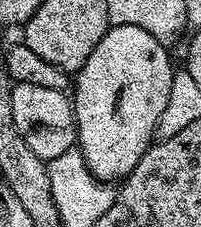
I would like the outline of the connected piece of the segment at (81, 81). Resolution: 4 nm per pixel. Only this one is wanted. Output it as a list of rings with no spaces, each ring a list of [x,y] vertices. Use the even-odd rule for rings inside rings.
[[[117,25],[108,27],[107,32],[93,46],[93,54],[73,80],[73,111],[77,147],[83,153],[85,162],[97,179],[104,182],[119,182],[141,162],[153,141],[156,139],[155,127],[161,110],[169,102],[169,90],[173,86],[176,69],[171,68],[169,48],[153,38],[138,26]]]

